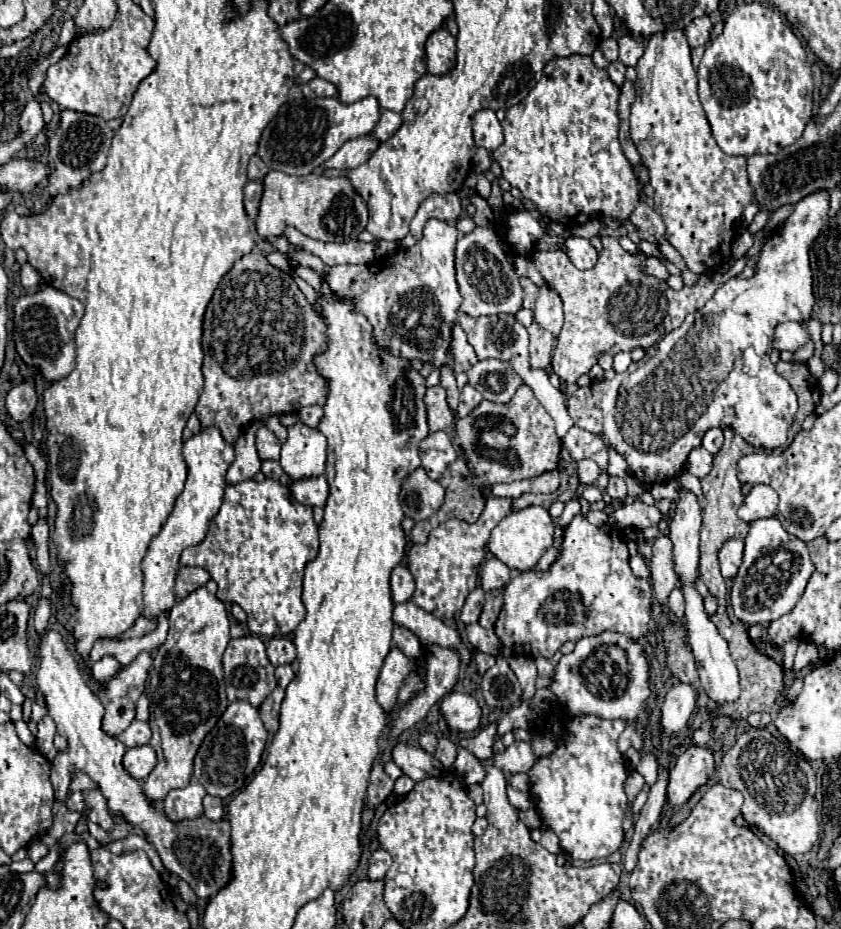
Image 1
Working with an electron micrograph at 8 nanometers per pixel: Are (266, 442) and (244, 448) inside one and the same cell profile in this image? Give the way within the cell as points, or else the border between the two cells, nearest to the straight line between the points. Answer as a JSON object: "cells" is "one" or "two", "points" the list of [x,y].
{"cells":"two","points":[[262,425],[259,428],[259,430],[257,430],[256,433],[257,452],[259,453],[259,458],[261,458],[262,461]]}

